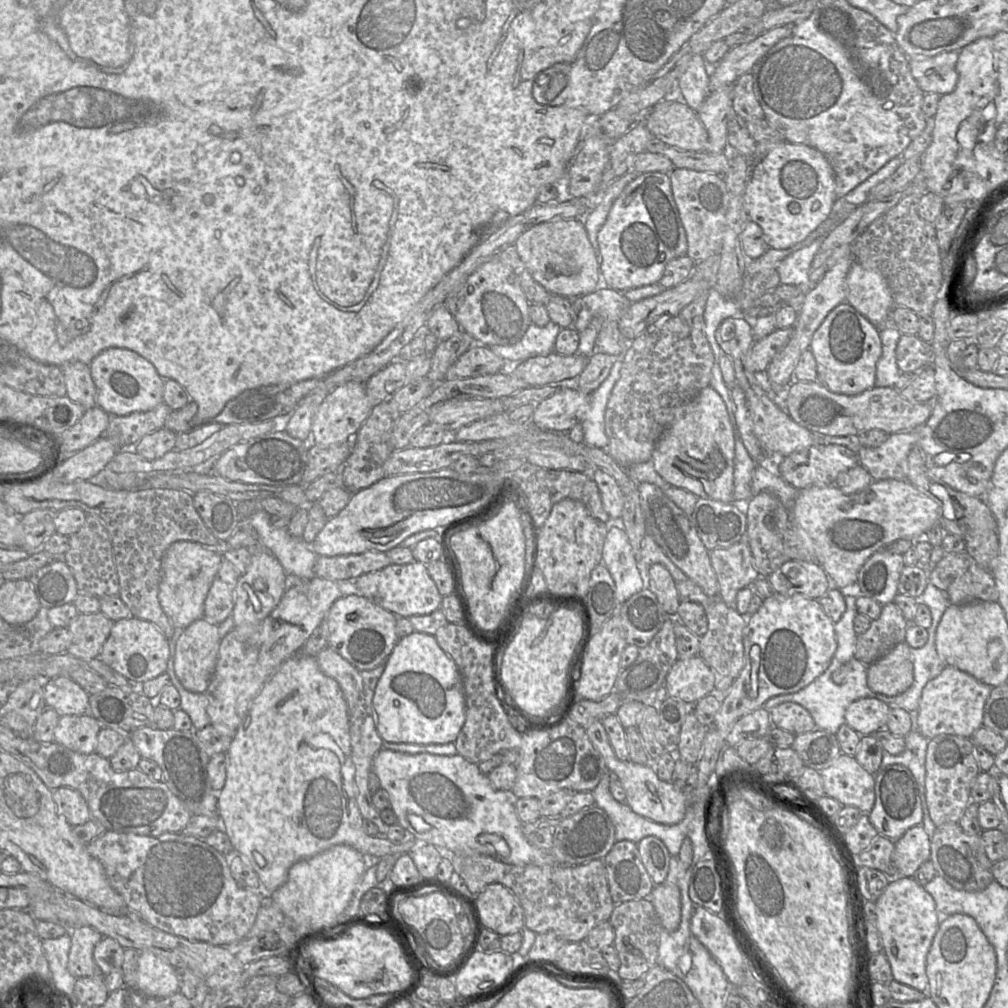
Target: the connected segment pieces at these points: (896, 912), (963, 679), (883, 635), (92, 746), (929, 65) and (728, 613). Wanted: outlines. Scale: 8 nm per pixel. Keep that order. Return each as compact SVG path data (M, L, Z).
M902 877L888 884L875 901L875 906L877 928L893 979L921 992L927 992L926 957L939 926L933 897L913 877Z
M947 665L923 688L919 708L913 715L911 730L917 730L928 739L943 734L972 738L975 731L983 726L984 706L993 688Z
M895 603L882 605L880 616L871 621L867 631L857 635L855 658L869 666L905 640L908 626Z
M64 715L59 717L54 730L54 742L82 753L96 752L101 726L97 719L88 715Z
M950 51L927 58L909 59L912 76L920 89L940 96L951 93L958 82L958 56L959 51Z
M686 579L677 583L680 601L700 604L705 611L708 629L699 638L699 656L718 675L736 679L745 666L743 631L747 624L745 615L741 615L734 607L726 605L719 597L706 595L692 580Z

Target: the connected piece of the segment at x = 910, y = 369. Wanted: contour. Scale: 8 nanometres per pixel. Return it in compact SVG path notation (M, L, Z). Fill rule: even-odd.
M902 334L896 347L896 363L901 373L917 373L927 365L932 365L931 343L917 335Z

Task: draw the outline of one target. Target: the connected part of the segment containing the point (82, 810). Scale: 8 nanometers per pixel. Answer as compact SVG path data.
M59 787L52 791L58 814L72 827L91 820L88 804L77 790L70 787Z

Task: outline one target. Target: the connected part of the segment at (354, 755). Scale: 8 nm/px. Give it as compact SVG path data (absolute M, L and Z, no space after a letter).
M326 646L316 655L316 660L320 670L336 680L347 704L351 758L355 766L356 801L360 813L364 819L369 819L376 824L380 834L386 836L389 826L382 821L379 815L380 811L374 807L368 787L368 776L372 770L373 759L383 748L383 740L378 734L375 724L373 696L377 682L384 671L385 663L371 670L360 670L329 646Z

